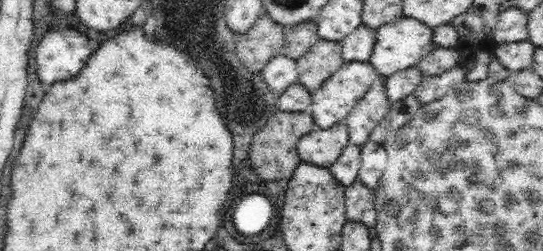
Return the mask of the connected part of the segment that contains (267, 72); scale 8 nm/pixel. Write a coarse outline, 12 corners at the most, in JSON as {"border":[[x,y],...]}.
{"border":[[272,57],[261,69],[261,79],[278,97],[299,81],[296,60]]}

